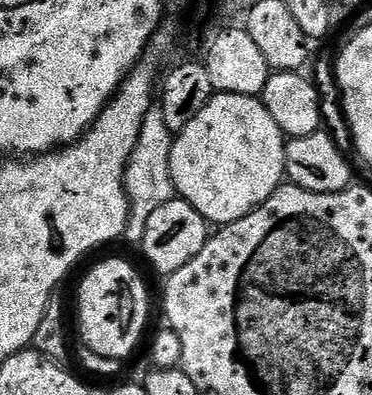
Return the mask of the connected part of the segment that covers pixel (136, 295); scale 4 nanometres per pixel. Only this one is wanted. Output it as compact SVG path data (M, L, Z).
M125 259L95 264L82 277L77 291L77 319L88 350L99 353L99 357L124 361L140 345L149 323L149 291L140 273Z

